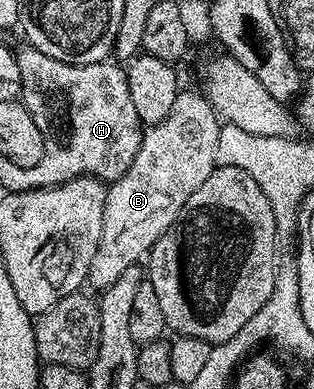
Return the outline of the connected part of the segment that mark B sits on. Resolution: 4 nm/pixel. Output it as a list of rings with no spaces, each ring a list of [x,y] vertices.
[[[178,90],[171,113],[141,136],[141,148],[131,161],[131,169],[123,177],[108,184],[103,205],[103,233],[99,237],[99,249],[91,257],[91,269],[87,280],[97,293],[103,292],[127,269],[138,266],[153,250],[154,245],[171,229],[179,217],[187,197],[211,177],[217,166],[215,145],[219,145],[219,133],[223,123],[204,94]]]

